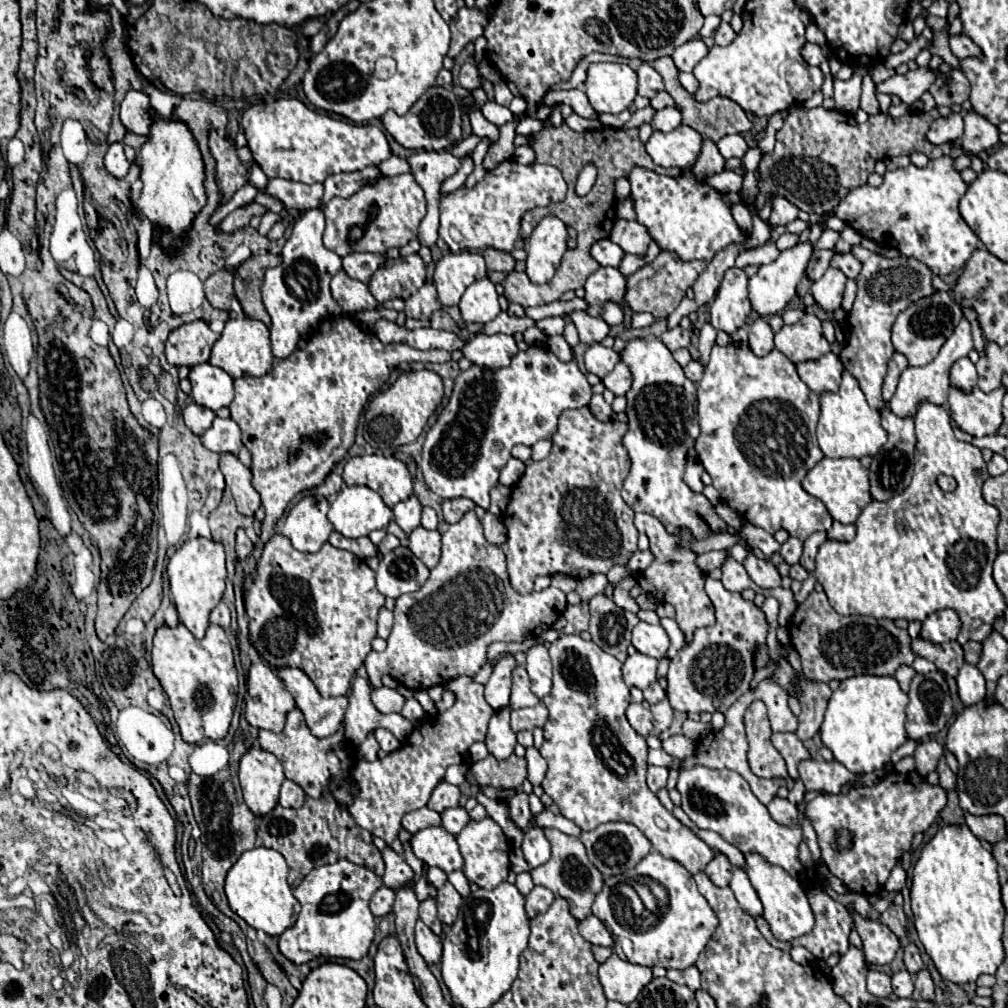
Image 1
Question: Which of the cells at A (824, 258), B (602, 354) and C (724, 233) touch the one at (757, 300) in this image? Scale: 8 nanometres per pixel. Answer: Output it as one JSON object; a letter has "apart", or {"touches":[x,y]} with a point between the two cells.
{"A":{"touches":[807,262]},"B":"apart","C":"apart"}

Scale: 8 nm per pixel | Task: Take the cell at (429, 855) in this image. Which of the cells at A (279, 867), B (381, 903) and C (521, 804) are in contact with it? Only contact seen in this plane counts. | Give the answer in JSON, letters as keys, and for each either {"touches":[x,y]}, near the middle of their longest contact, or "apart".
{"A":"apart","B":"apart","C":"apart"}

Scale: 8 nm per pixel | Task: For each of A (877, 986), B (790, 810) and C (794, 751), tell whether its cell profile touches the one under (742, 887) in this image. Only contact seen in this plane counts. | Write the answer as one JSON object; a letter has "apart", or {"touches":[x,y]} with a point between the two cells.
{"A":"apart","B":"apart","C":"apart"}

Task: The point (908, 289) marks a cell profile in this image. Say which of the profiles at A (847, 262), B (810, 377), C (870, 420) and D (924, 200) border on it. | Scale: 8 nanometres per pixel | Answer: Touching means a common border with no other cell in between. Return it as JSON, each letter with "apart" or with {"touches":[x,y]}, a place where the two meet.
{"A":{"touches":[859,262]},"B":{"touches":[840,362]},"C":{"touches":[861,390]},"D":{"touches":[919,260]}}

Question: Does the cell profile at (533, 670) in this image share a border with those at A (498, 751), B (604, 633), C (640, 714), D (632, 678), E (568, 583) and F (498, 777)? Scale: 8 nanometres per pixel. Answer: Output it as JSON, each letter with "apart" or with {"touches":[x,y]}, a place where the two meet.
{"A":"apart","B":"apart","C":"apart","D":"apart","E":"apart","F":"apart"}

